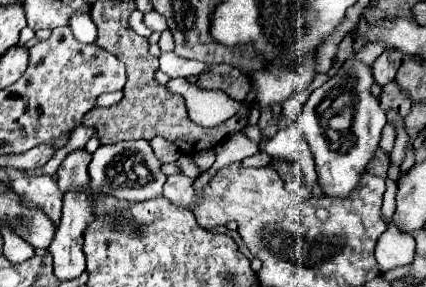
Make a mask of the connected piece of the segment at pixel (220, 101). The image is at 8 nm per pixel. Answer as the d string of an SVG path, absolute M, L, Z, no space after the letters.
M174 78L166 84L166 88L180 94L186 100L190 120L206 128L226 122L240 110L240 104L228 98L222 90L202 90L198 84L188 82L186 78Z

